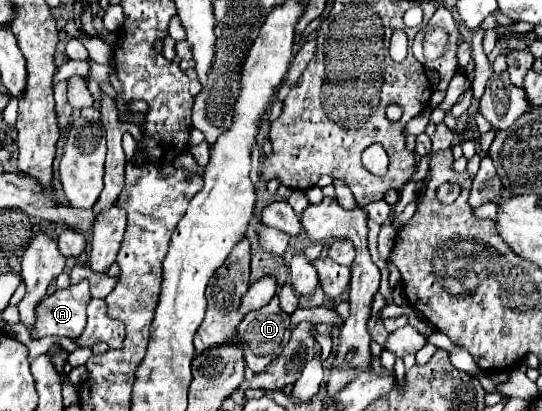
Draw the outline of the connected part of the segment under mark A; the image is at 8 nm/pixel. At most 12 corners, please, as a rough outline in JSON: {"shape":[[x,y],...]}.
{"shape":[[86,281],[42,299],[32,339],[76,339],[92,295]]}

